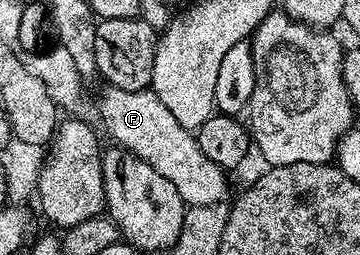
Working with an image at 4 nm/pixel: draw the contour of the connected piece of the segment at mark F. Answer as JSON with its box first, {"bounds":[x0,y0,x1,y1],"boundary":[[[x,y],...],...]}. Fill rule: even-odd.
{"bounds":[97,85,229,206],"boundary":[[[114,85],[105,87],[101,98],[97,101],[97,117],[101,120],[100,128],[103,131],[105,128],[106,133],[113,140],[110,142],[114,146],[134,153],[136,157],[143,159],[143,163],[151,163],[151,167],[155,167],[155,171],[159,171],[159,175],[163,175],[163,179],[169,180],[175,186],[175,191],[179,191],[186,206],[220,205],[226,200],[225,196],[229,193],[229,185],[225,182],[226,170],[211,163],[211,159],[207,159],[207,155],[203,155],[196,136],[190,130],[185,129],[183,123],[179,123],[179,119],[175,119],[175,115],[171,115],[171,111],[167,111],[167,107],[163,107],[163,99],[154,95],[152,88],[123,91]]]}

